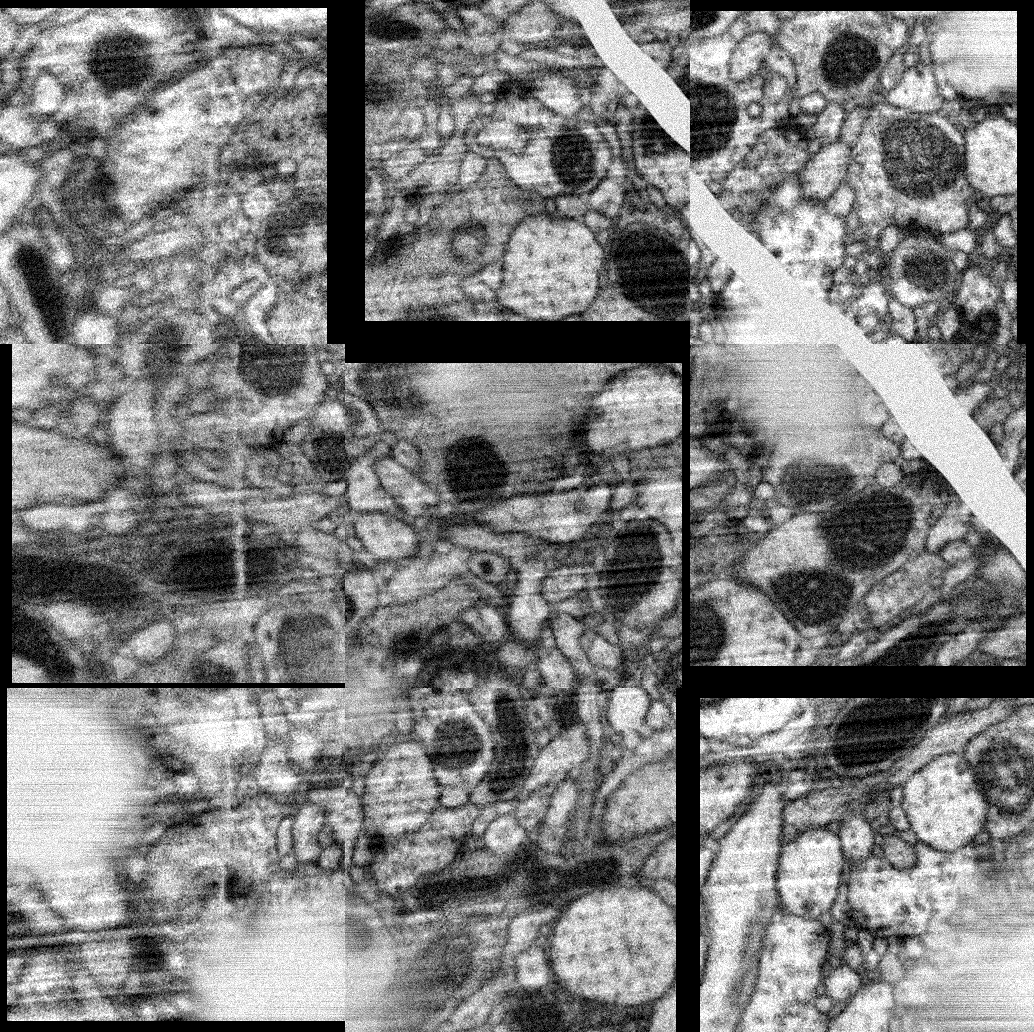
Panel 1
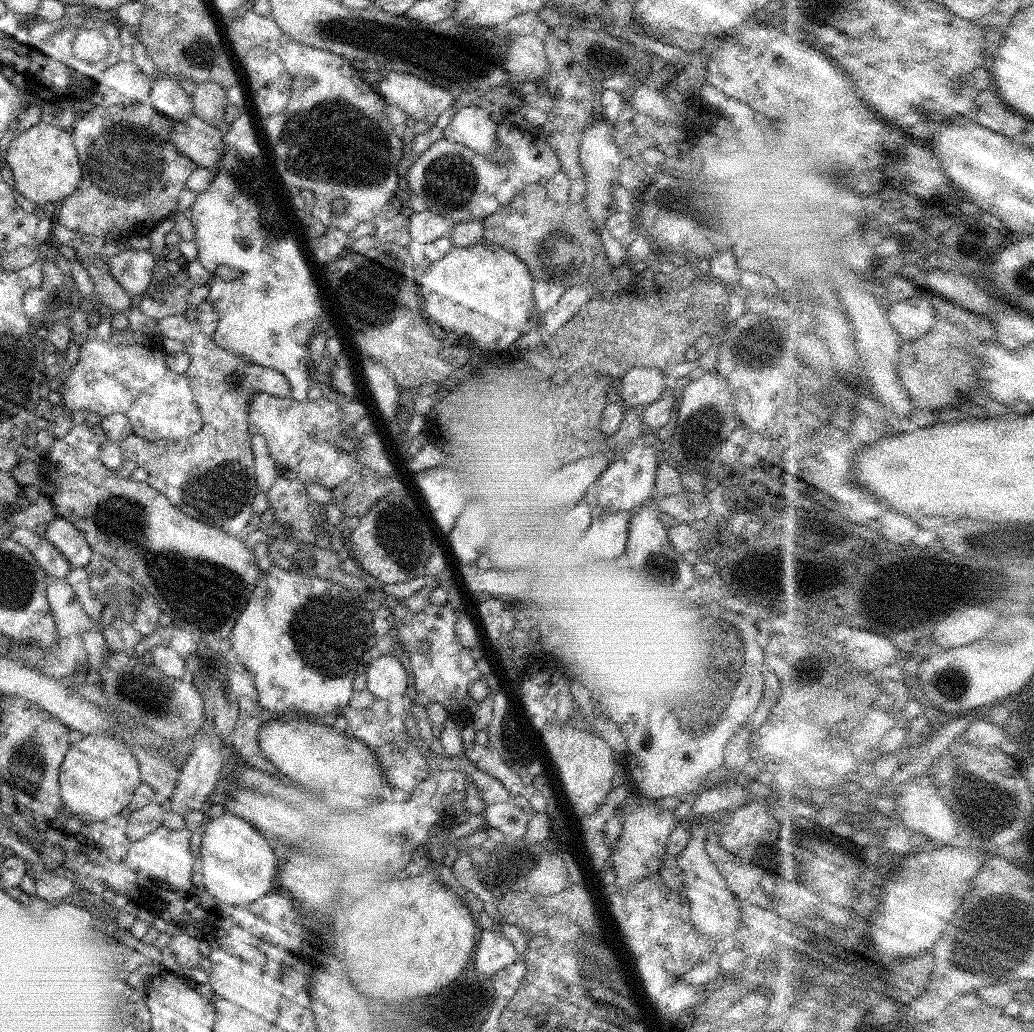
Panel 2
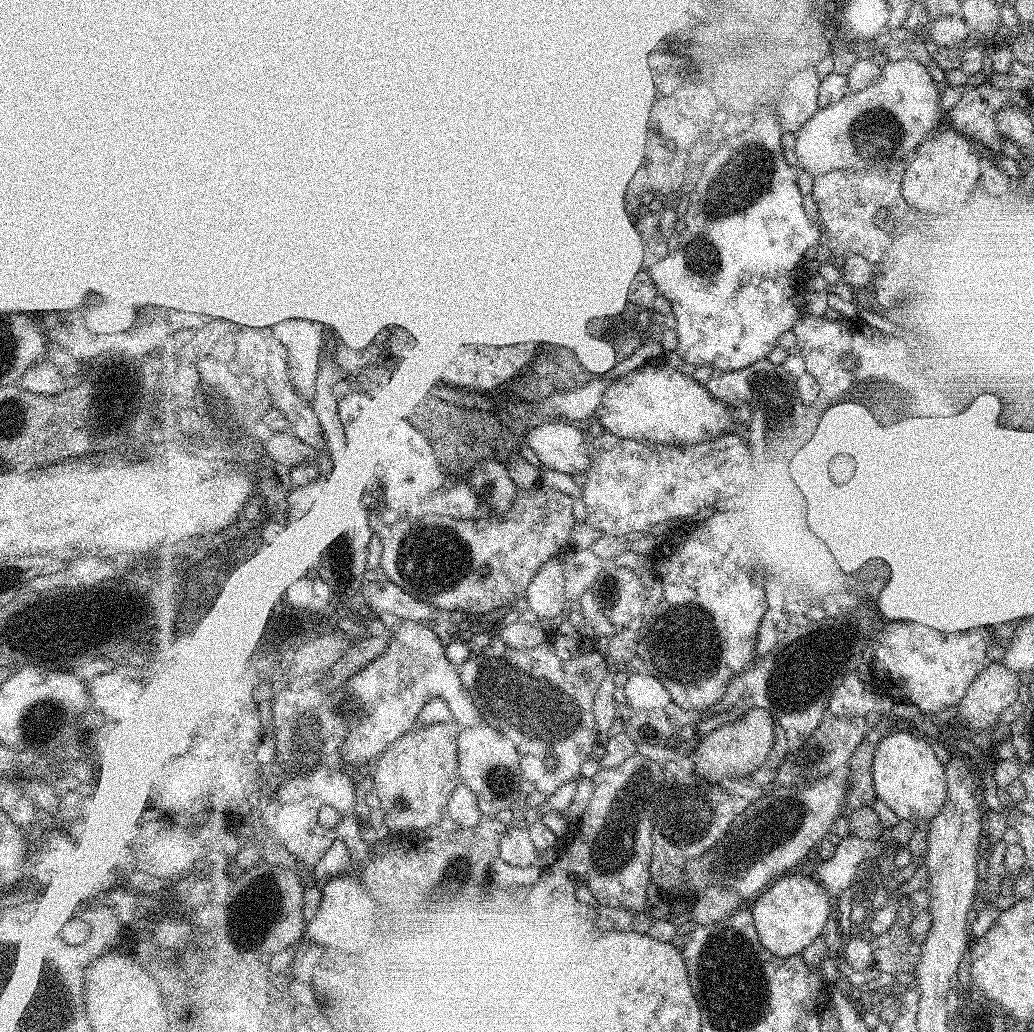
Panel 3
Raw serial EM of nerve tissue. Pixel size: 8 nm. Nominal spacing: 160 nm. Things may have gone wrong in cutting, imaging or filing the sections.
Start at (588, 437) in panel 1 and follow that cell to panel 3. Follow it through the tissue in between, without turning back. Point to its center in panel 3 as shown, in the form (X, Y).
(655, 404)

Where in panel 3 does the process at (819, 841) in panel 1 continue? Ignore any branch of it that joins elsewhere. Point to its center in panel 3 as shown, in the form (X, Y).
(790, 917)

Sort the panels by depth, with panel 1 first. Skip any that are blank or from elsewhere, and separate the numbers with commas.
1, 2, 3

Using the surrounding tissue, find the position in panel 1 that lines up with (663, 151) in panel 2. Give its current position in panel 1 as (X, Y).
(377, 129)

